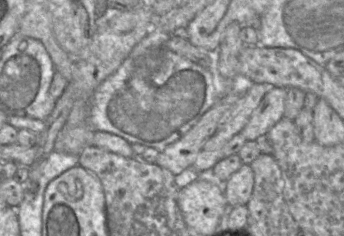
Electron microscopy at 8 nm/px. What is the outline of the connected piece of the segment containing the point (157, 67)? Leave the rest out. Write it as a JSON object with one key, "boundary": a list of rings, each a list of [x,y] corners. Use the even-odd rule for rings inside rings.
{"boundary":[[[153,26],[150,32],[144,37],[132,50],[128,58],[123,62],[120,68],[104,80],[94,91],[91,101],[90,101],[90,113],[89,119],[90,124],[95,130],[106,131],[108,133],[115,134],[124,138],[130,144],[141,144],[148,147],[155,148],[160,152],[163,149],[179,140],[184,134],[186,134],[203,116],[203,114],[208,111],[220,98],[215,84],[213,74],[210,70],[194,61],[191,61],[173,51],[166,48],[164,45],[167,40],[172,37],[173,34],[165,31],[162,26]]]}

